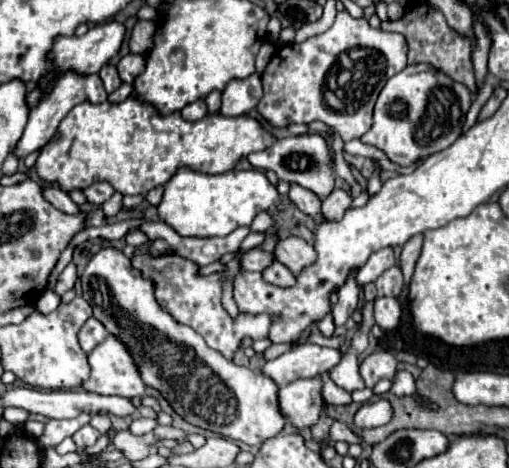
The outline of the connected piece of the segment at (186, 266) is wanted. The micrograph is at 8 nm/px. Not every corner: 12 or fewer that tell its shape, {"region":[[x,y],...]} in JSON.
{"region":[[178,254],[132,260],[162,308],[210,348],[234,356],[266,338],[270,316],[222,308],[220,274],[196,276]]}

